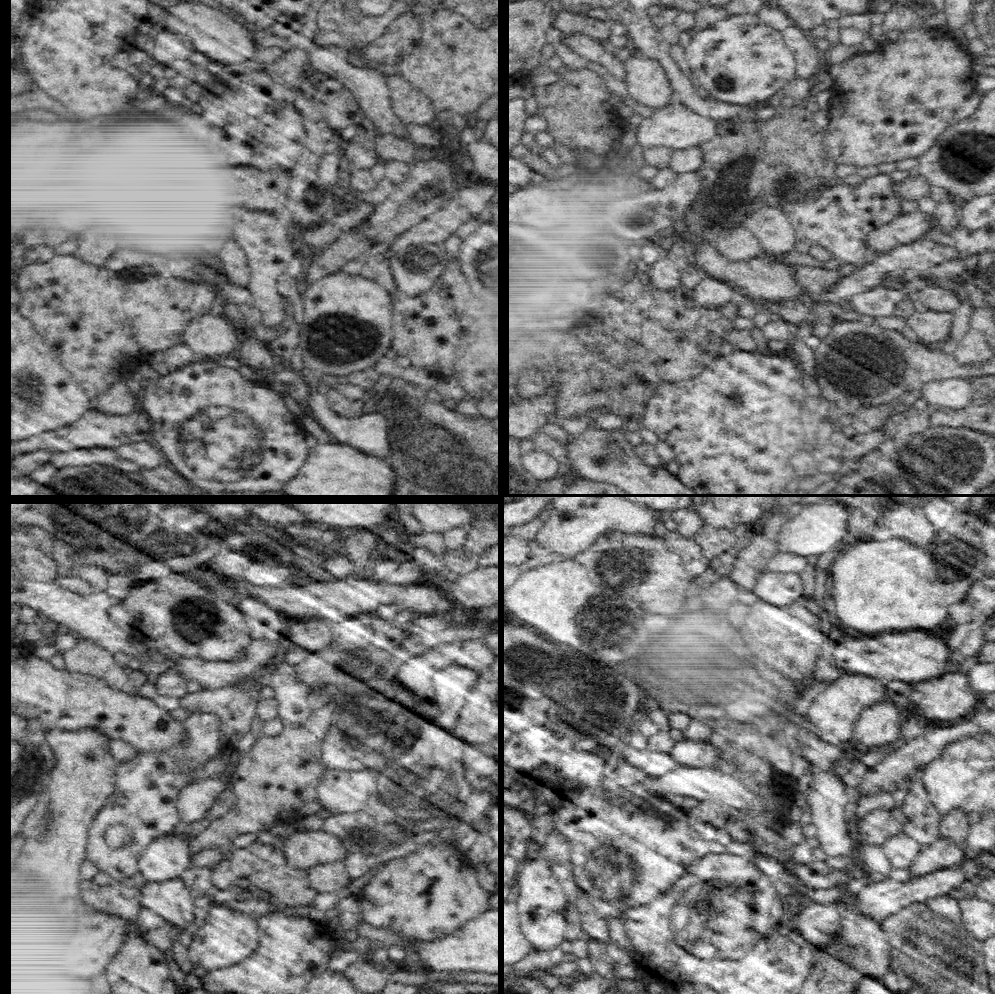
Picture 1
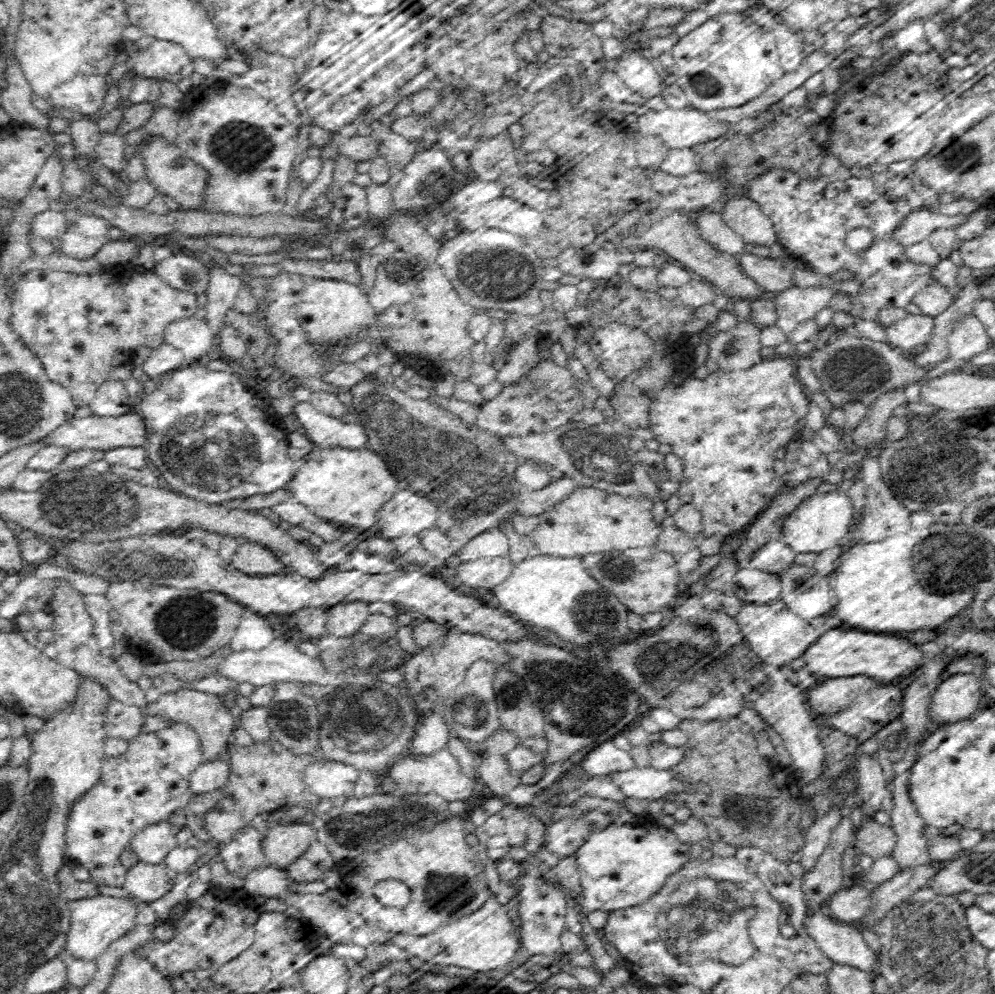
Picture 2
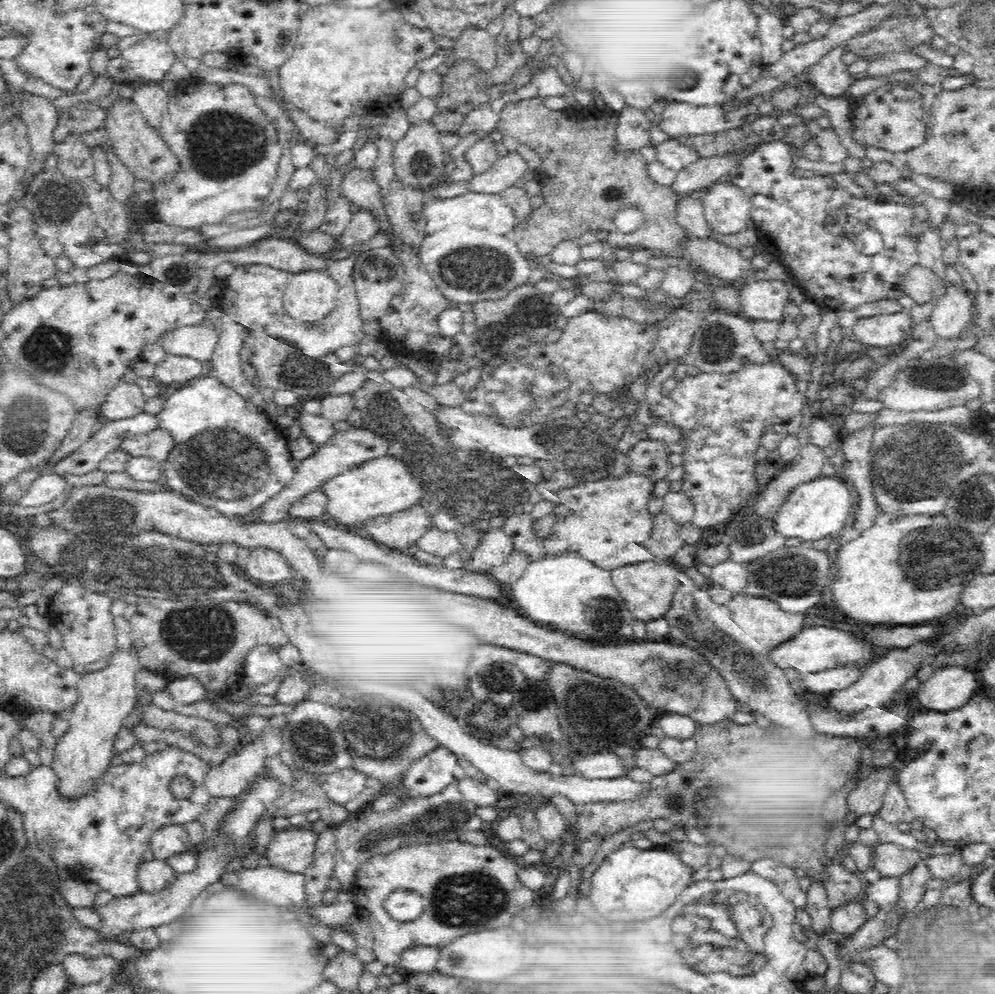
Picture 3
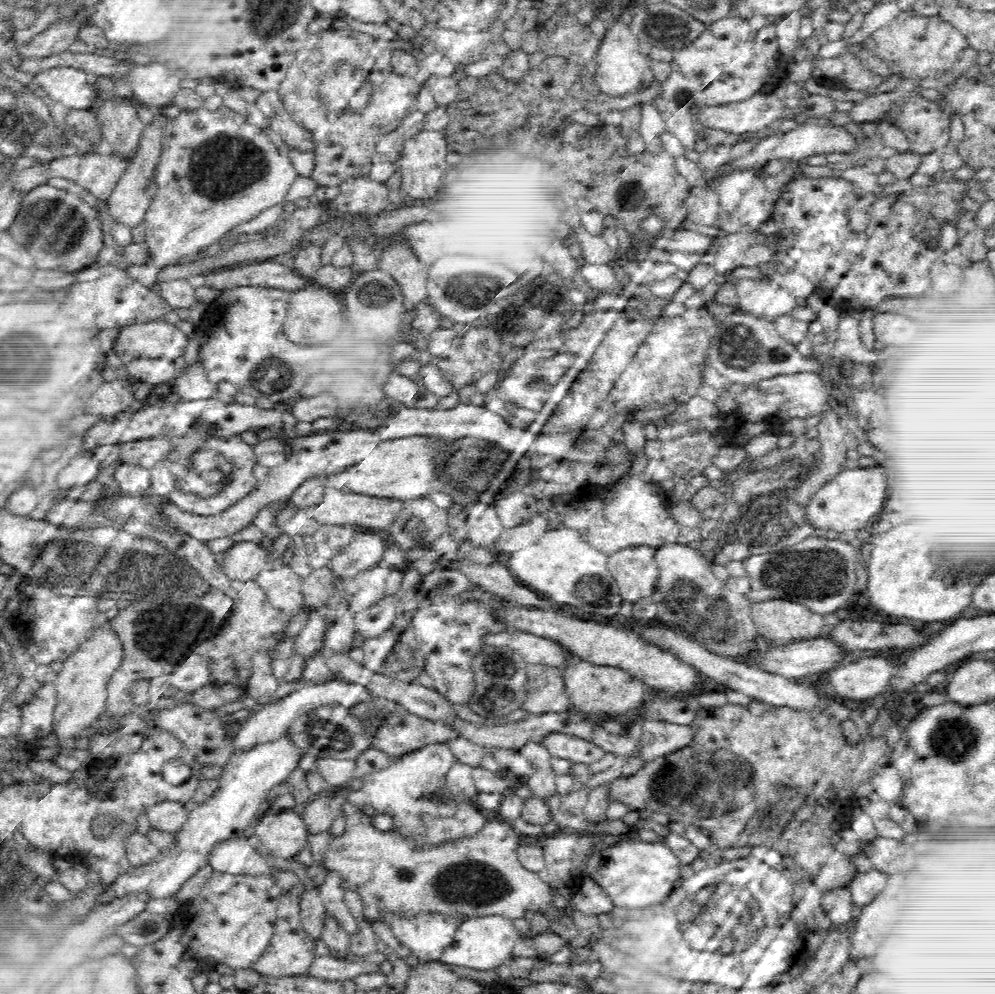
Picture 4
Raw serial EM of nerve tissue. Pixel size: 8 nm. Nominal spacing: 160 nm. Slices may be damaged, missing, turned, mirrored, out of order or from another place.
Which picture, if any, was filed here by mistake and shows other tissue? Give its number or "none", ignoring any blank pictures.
none

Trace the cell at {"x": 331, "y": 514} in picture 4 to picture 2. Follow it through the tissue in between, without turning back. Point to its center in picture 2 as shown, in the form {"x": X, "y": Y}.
{"x": 406, "y": 514}

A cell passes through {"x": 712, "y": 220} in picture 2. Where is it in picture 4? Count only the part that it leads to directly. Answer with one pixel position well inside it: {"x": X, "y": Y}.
{"x": 705, "y": 208}

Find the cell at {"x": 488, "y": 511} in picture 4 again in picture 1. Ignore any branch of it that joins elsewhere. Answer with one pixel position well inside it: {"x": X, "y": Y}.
{"x": 512, "y": 551}

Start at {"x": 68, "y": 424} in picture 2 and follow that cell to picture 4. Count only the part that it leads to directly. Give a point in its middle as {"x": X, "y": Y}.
{"x": 148, "y": 452}

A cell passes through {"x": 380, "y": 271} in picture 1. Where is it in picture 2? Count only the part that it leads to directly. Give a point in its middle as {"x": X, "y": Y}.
{"x": 343, "y": 271}

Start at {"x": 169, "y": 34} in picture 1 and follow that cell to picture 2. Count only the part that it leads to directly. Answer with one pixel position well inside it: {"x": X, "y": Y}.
{"x": 161, "y": 57}

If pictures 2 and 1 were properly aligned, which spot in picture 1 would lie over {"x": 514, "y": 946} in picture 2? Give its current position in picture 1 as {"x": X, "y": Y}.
{"x": 520, "y": 946}

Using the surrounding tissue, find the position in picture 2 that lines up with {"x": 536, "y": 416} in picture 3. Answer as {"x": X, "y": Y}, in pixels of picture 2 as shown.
{"x": 550, "y": 424}

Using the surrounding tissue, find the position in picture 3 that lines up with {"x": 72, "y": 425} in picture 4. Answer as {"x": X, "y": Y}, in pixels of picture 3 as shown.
{"x": 95, "y": 423}

